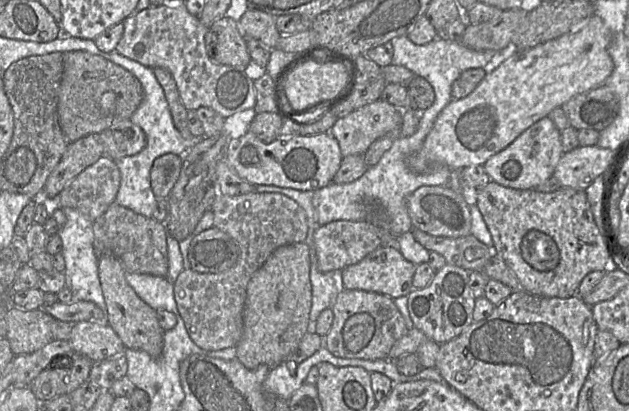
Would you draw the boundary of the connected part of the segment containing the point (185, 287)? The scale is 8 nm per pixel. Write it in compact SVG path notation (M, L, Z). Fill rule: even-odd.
M255 190L238 196L217 195L211 211L213 226L237 243L239 257L231 268L219 273L183 270L173 284L173 290L190 338L202 349L216 351L236 347L241 339L247 286L253 274L277 248L305 242L309 221L305 210L293 199Z

